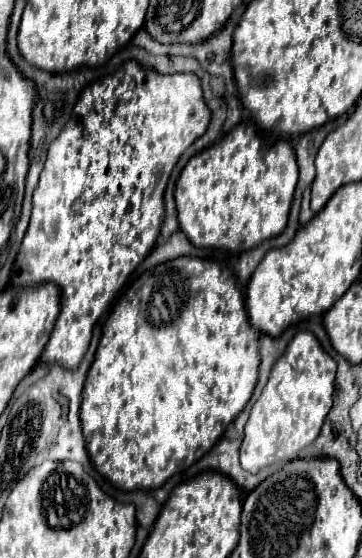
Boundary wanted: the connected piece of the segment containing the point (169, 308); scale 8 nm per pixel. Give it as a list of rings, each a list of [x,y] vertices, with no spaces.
[[[182,256],[182,258],[170,260],[170,262],[158,264],[158,266],[150,268],[148,272],[144,272],[136,282],[132,282],[132,286],[126,290],[126,294],[118,300],[112,314],[108,316],[94,362],[88,370],[84,392],[82,392],[82,406],[80,406],[82,432],[84,432],[88,454],[94,462],[96,470],[100,474],[104,474],[108,480],[112,480],[122,490],[156,490],[170,476],[174,476],[182,468],[190,466],[192,462],[200,460],[222,438],[228,424],[242,412],[242,408],[252,398],[252,392],[258,382],[258,364],[260,364],[258,338],[260,338],[258,330],[254,330],[248,322],[244,298],[242,298],[240,290],[236,288],[234,272],[226,264]]]

